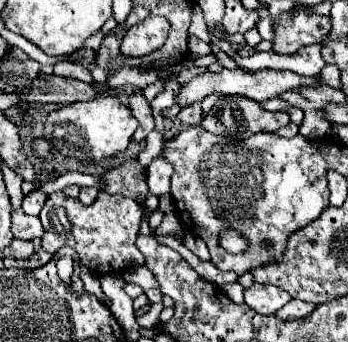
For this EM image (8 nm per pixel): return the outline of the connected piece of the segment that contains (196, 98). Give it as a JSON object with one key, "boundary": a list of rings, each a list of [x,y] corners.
{"boundary":[[[236,68],[236,70],[220,70],[220,72],[208,72],[208,74],[202,74],[194,80],[190,80],[188,84],[184,84],[180,88],[180,92],[176,94],[176,104],[180,108],[184,106],[190,106],[190,104],[196,104],[196,102],[202,102],[206,96],[210,94],[220,94],[220,96],[232,96],[232,94],[240,94],[240,96],[246,96],[250,100],[256,100],[256,102],[264,102],[264,100],[270,100],[270,98],[276,98],[280,92],[286,92],[286,90],[292,90],[292,88],[298,88],[298,86],[312,86],[312,84],[318,84],[322,82],[320,78],[308,78],[308,76],[300,76],[296,72],[288,72],[288,70],[258,70],[258,72],[248,72],[244,68]]]}

